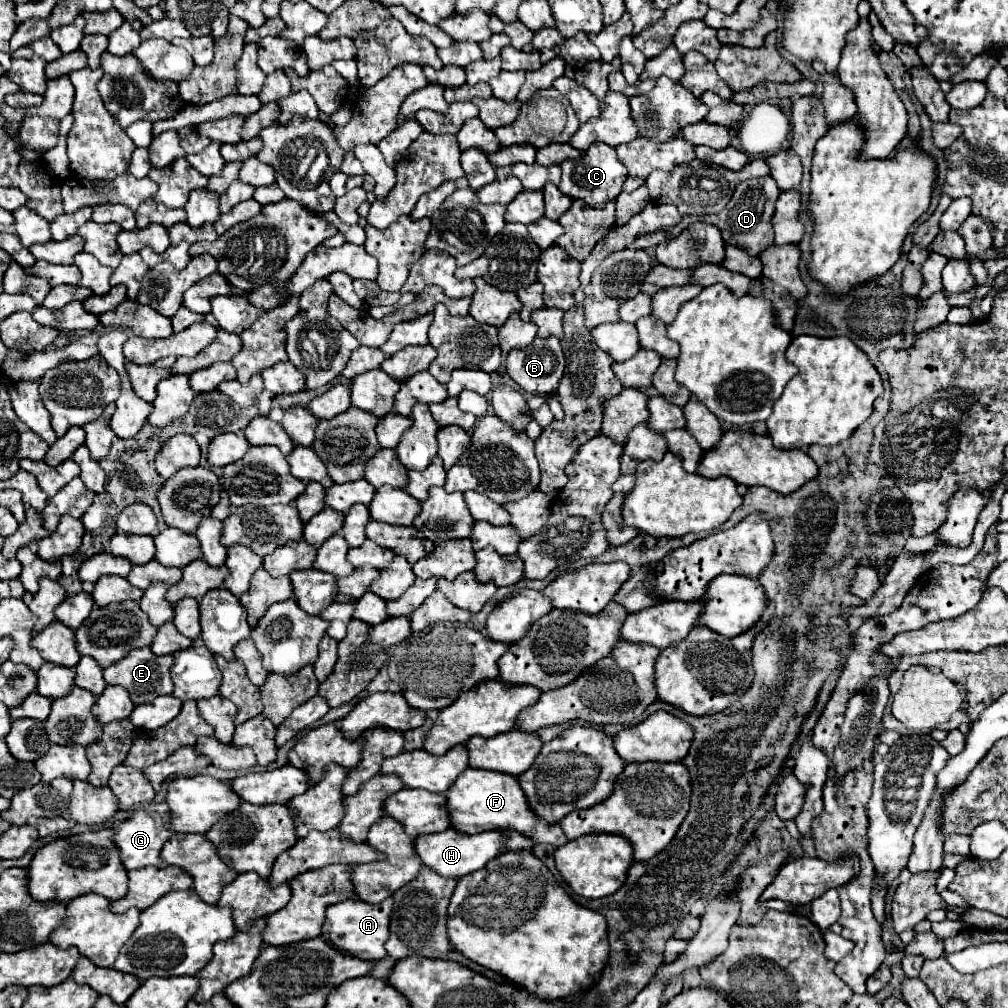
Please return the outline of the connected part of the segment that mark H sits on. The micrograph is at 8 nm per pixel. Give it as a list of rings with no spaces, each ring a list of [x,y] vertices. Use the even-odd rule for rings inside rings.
[[[445,830],[437,834],[423,834],[415,838],[415,854],[419,856],[421,864],[435,870],[439,876],[455,878],[467,876],[479,868],[483,868],[489,860],[497,858],[503,852],[505,836],[501,832],[479,832],[479,834],[459,834],[455,830]]]

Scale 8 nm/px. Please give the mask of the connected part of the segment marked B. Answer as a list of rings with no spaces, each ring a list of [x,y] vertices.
[[[535,338],[531,346],[511,350],[507,374],[527,392],[553,394],[563,376],[565,356],[557,338]]]

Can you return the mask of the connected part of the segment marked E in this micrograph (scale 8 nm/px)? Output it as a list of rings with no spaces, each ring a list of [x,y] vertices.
[[[147,646],[133,650],[127,658],[115,662],[115,666],[105,668],[105,682],[123,686],[133,704],[147,704],[157,696],[171,694],[173,682],[169,668],[173,656],[155,656]]]

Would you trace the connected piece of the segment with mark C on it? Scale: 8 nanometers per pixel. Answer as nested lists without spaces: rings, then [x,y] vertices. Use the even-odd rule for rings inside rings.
[[[595,142],[593,146],[589,146],[585,150],[585,154],[583,154],[583,158],[579,162],[575,162],[575,160],[561,162],[561,184],[559,184],[559,190],[563,194],[571,196],[571,198],[585,200],[589,206],[601,208],[609,200],[617,198],[625,178],[627,178],[627,168],[617,160],[615,148],[611,148],[611,146],[603,144],[603,142]]]

